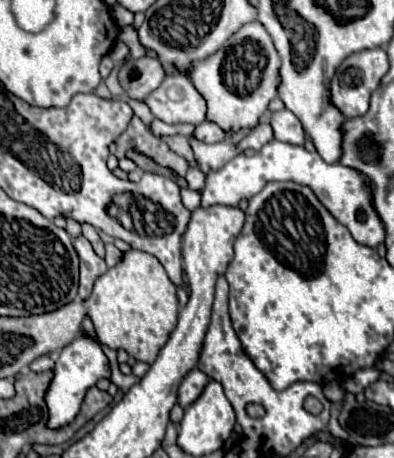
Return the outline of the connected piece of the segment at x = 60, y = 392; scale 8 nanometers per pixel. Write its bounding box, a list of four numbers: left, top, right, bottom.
[45,331,111,429]

